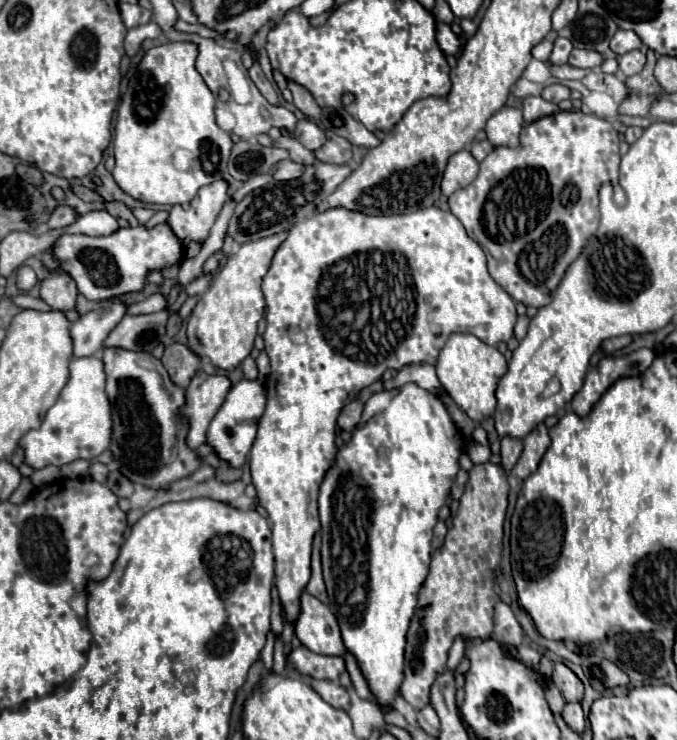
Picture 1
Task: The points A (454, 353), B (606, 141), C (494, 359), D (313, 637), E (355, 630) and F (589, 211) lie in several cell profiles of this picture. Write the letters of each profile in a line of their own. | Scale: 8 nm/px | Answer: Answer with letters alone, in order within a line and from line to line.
A C
B F
D
E

